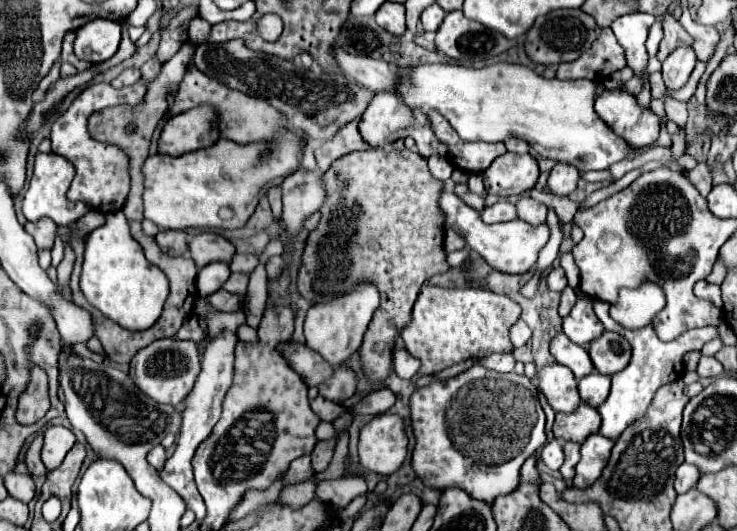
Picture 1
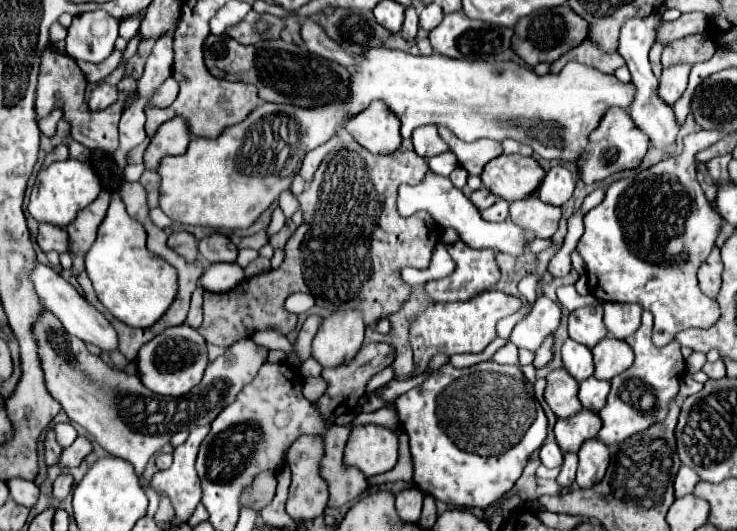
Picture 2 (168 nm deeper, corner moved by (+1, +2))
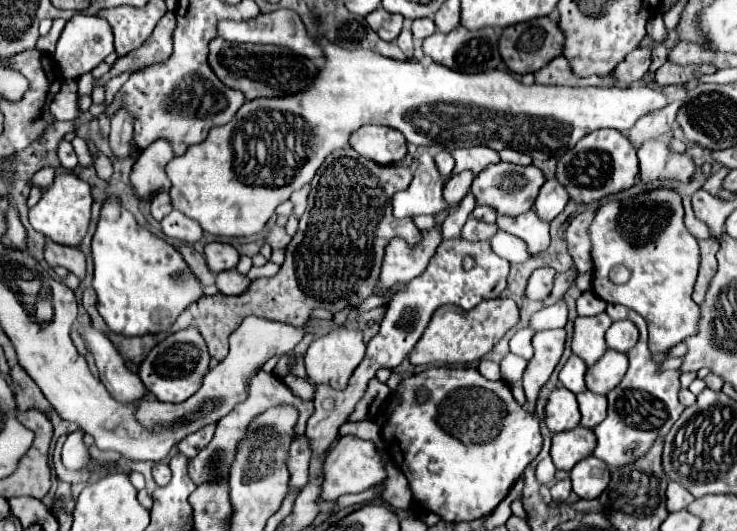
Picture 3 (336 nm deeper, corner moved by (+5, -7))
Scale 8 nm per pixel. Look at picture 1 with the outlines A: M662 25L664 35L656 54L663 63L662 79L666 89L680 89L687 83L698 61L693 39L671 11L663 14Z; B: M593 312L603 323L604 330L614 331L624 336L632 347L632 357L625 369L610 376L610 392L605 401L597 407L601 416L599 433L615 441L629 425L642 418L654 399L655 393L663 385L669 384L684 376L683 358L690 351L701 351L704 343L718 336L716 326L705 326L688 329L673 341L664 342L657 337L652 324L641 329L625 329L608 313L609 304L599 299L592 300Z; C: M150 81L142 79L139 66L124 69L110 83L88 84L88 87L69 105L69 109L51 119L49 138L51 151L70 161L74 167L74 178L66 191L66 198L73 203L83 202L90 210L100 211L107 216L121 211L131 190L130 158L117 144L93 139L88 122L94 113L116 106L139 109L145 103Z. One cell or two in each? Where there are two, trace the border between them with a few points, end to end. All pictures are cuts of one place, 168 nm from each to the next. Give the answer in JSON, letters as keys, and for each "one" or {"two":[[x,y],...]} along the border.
{"A":{"two":[[691,44],[680,44],[662,62]]},"B":"one","C":{"two":[[141,78],[131,84],[119,87],[112,86],[110,83]]}}

